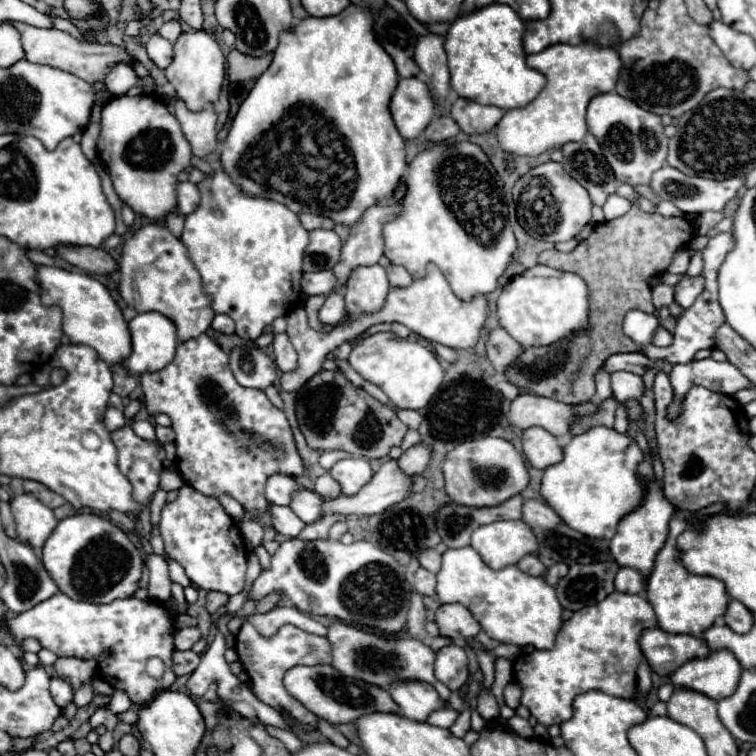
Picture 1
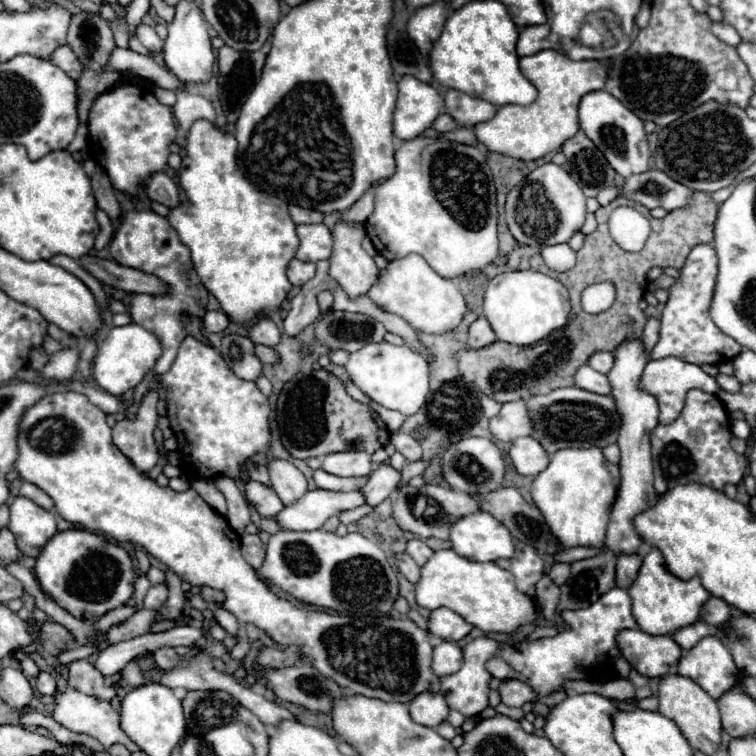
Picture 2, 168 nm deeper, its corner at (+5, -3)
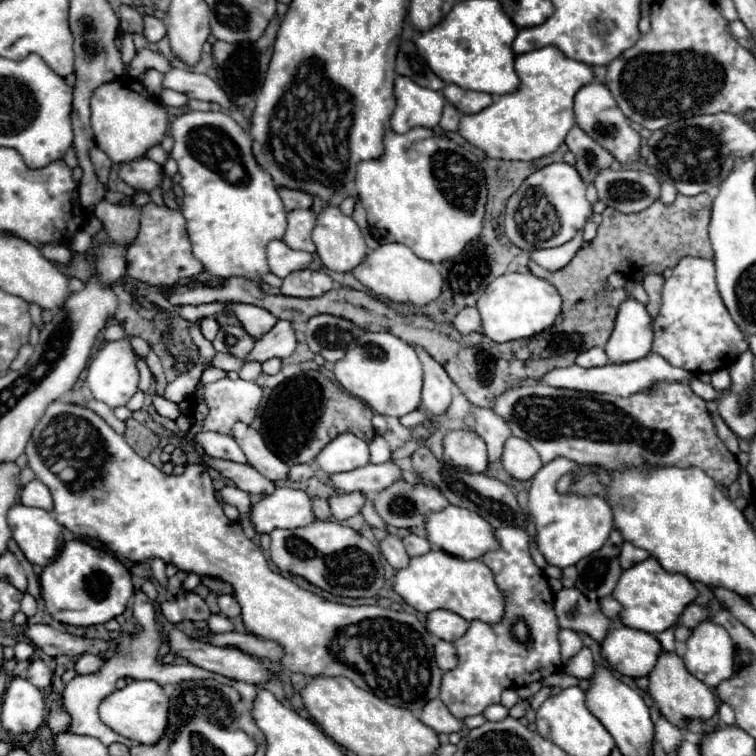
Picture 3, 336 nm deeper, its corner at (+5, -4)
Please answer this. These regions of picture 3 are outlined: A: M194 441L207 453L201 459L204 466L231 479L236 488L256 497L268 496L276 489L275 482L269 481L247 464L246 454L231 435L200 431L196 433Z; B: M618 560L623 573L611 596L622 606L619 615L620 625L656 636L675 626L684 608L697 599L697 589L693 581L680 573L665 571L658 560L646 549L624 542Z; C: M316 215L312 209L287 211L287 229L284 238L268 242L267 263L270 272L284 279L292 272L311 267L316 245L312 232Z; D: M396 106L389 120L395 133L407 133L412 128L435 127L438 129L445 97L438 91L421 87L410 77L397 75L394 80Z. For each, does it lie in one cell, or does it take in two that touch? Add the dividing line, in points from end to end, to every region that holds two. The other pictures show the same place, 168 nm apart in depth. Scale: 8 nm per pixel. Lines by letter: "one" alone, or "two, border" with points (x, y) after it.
A: two, border (207, 455), (227, 459), (246, 464)
B: two, border (651, 556), (637, 562), (623, 570)
C: two, border (283, 239), (283, 242), (289, 247), (312, 254)
D: one

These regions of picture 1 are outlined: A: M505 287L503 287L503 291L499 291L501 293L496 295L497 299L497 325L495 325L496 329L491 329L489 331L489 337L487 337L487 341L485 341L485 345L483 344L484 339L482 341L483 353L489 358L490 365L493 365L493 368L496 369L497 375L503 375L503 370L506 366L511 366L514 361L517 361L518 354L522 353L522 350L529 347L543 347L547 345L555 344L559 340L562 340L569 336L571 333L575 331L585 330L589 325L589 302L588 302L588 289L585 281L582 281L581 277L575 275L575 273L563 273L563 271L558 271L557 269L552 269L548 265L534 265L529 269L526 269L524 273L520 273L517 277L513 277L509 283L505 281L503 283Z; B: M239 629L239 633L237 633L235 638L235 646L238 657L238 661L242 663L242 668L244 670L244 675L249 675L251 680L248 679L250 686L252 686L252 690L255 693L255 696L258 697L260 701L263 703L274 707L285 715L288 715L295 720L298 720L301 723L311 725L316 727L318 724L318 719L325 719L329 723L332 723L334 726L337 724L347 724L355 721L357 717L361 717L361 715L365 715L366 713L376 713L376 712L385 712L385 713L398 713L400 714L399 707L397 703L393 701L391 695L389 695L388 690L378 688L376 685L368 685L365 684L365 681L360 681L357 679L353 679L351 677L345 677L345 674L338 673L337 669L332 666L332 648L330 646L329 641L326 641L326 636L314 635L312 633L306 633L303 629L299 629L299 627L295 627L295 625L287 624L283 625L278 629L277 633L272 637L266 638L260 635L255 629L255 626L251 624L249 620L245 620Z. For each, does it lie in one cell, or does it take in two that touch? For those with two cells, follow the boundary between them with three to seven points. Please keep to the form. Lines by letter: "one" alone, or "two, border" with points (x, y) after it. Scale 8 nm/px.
A: two, border (497, 325), (499, 324), (504, 328), (524, 347)
B: two, border (331, 664), (292, 666), (281, 681), (284, 688), (318, 718)

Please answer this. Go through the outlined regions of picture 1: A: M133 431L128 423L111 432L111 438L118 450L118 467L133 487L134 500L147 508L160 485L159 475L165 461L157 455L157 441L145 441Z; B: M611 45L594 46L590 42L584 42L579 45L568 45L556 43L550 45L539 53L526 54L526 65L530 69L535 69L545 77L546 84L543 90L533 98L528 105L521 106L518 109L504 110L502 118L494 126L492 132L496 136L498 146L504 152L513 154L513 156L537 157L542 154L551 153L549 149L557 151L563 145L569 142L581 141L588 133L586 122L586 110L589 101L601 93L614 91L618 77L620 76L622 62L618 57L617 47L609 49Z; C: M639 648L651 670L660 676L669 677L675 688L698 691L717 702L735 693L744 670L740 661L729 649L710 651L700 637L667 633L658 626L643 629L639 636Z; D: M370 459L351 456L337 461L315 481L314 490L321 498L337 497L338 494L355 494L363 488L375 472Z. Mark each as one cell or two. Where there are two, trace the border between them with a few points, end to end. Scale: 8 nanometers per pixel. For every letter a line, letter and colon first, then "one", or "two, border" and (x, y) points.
A: one
B: one
C: two, border (710, 651), (702, 657), (694, 657), (685, 661), (669, 677)
D: two, border (328, 471), (339, 483), (342, 493)

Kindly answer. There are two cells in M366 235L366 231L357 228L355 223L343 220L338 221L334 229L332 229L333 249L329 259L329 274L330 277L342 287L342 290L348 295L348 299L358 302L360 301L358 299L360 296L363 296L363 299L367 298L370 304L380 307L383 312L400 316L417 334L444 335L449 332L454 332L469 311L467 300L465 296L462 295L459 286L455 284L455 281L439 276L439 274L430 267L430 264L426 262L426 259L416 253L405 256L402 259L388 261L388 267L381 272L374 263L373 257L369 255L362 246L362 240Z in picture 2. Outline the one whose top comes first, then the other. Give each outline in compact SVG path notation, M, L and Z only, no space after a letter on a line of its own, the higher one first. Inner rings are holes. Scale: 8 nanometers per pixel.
M343 220L338 221L332 229L333 249L329 259L329 274L342 287L342 290L348 295L348 299L355 302L360 301L358 299L360 296L363 296L363 299L367 298L368 291L373 284L376 284L377 277L380 277L382 273L374 263L373 257L362 246L362 240L366 235L366 231L357 228L355 223Z
M416 253L388 261L388 267L368 291L370 304L400 316L417 334L444 335L454 332L469 311L467 300L453 279L439 276L426 259Z

